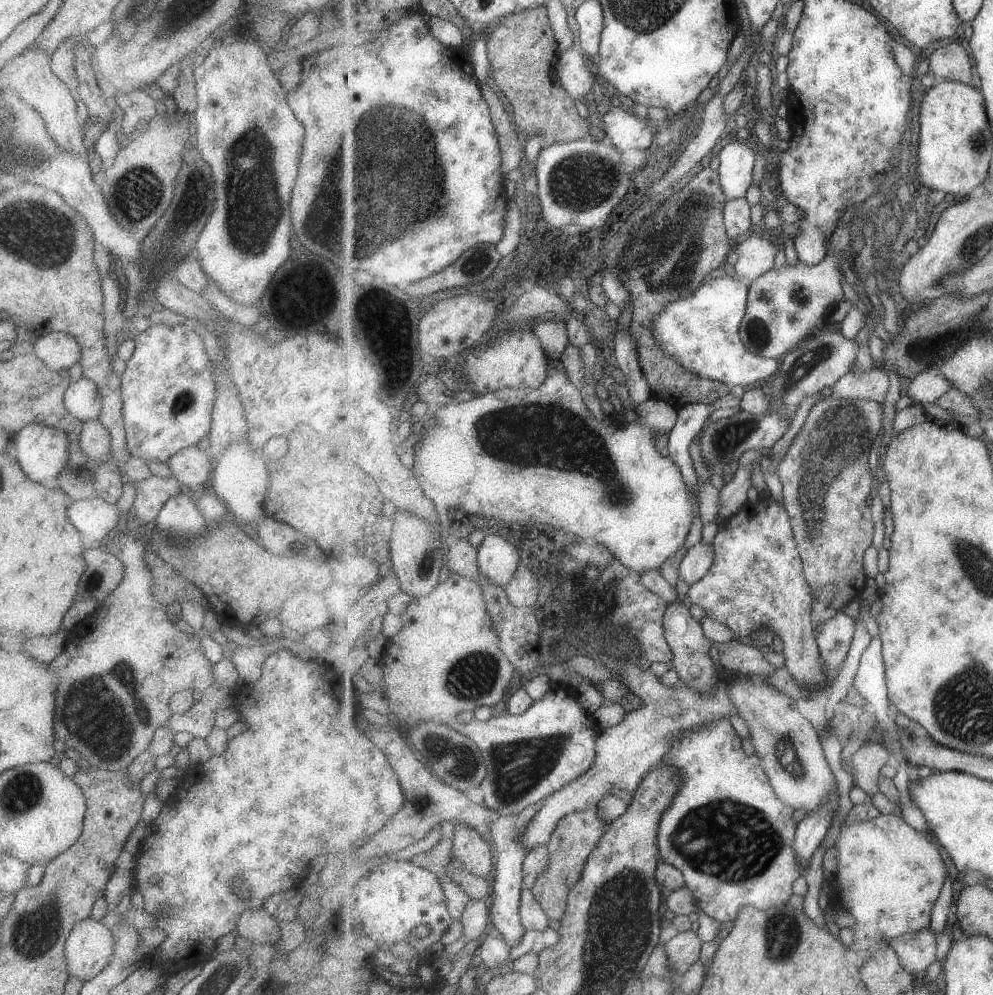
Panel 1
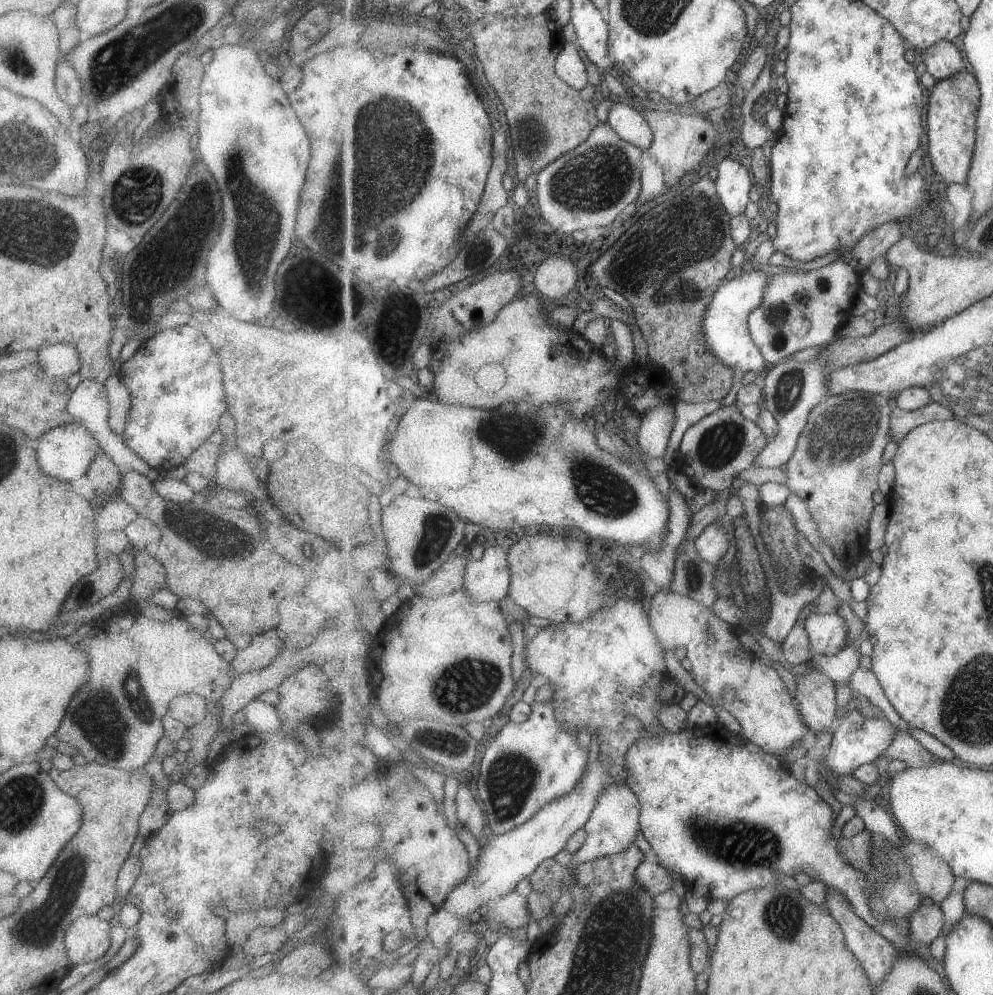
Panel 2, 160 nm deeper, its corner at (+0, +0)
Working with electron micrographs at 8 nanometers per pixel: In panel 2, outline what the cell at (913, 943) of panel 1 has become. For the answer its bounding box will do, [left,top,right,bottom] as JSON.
[911,902,945,945]

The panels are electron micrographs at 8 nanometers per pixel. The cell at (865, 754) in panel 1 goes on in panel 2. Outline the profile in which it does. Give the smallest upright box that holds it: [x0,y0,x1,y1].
[883,730,937,767]

